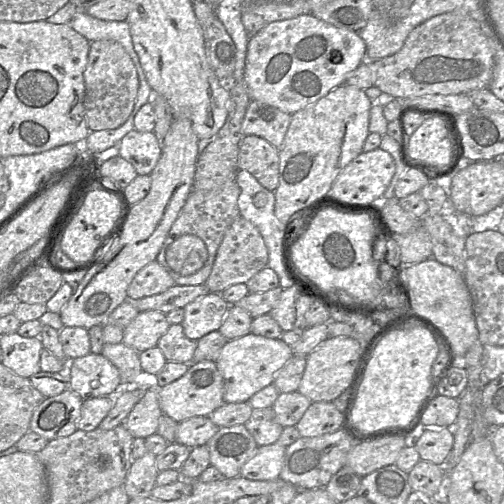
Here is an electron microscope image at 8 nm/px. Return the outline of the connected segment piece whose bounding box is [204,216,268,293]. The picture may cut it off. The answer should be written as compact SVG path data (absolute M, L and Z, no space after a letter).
M239 216L226 230L217 249L211 273L204 283L213 293L221 293L226 288L246 283L252 276L267 267L268 250L258 229L247 219Z

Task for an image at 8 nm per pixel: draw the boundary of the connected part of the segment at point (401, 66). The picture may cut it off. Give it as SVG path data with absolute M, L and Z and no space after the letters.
M455 11L436 15L415 27L398 52L374 61L375 86L395 99L431 94L467 94L472 90L489 88L497 44L501 41L488 19L476 21L466 13Z

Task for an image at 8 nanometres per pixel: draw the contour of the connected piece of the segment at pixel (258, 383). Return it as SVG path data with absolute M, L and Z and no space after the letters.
M249 333L228 340L216 361L217 368L223 377L224 403L248 402L255 393L273 384L277 373L293 356L292 347L280 338L270 339Z

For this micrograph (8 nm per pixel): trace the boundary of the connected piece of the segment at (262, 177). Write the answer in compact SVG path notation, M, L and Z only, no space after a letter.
M243 136L239 144L238 169L247 170L263 187L275 191L279 184L279 149L259 136Z

